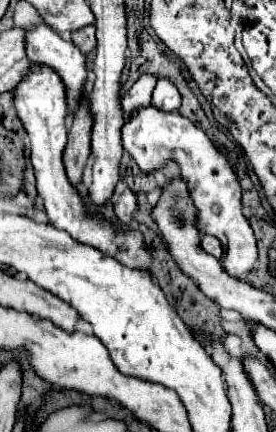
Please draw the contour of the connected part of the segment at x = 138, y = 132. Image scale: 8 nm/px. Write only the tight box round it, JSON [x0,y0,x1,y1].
[122,104,258,278]

